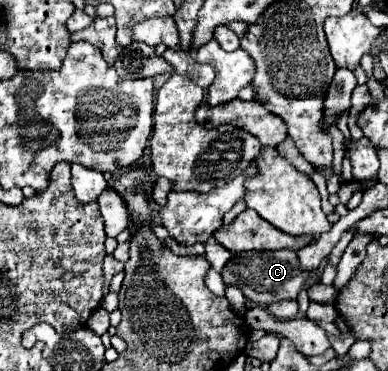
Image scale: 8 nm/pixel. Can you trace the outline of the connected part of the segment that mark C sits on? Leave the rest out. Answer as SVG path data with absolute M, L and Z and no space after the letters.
M274 250L274 252L234 252L224 270L222 278L226 286L236 286L244 292L244 296L258 304L258 306L270 306L272 302L280 300L292 300L298 296L302 286L306 284L310 274L302 274L298 270L298 258L294 250Z

